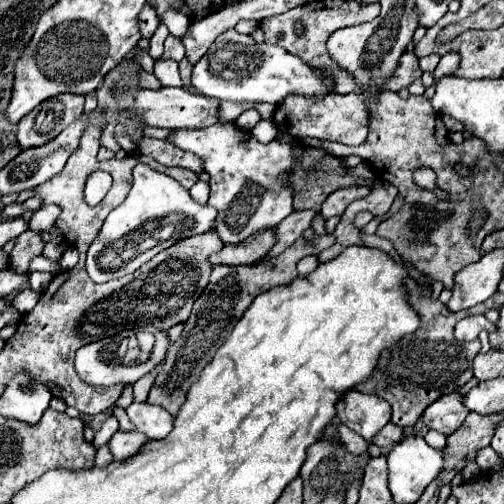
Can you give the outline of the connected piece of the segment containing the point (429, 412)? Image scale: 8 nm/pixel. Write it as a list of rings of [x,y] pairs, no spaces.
[[[445,394],[425,408],[425,412],[421,414],[421,420],[429,430],[437,430],[449,436],[463,424],[467,414],[469,410],[463,406],[463,400],[459,394]]]

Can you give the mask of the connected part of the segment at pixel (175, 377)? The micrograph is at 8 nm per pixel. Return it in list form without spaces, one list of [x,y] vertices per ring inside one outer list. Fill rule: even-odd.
[[[333,234],[315,236],[312,241],[301,238],[277,258],[263,260],[253,266],[213,266],[209,284],[205,286],[205,292],[197,298],[197,304],[193,304],[193,312],[185,322],[183,334],[179,336],[177,342],[169,346],[163,368],[155,376],[155,382],[149,390],[147,402],[167,408],[167,412],[175,416],[175,412],[179,412],[181,404],[185,402],[189,386],[199,378],[201,370],[213,360],[221,344],[225,344],[225,340],[229,338],[229,332],[233,330],[237,320],[243,316],[245,308],[249,308],[253,298],[261,292],[269,292],[269,288],[291,284],[297,278],[297,262],[301,258],[309,254],[319,254],[335,242],[336,238]]]

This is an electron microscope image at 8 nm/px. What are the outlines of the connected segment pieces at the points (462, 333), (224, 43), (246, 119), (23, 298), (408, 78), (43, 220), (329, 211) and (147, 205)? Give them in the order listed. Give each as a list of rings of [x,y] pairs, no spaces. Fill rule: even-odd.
[[[483,314],[479,316],[467,316],[457,322],[455,326],[455,338],[459,342],[469,342],[478,337],[481,330],[495,330],[495,324],[491,324]]]
[[[235,30],[223,32],[205,52],[205,56],[193,66],[193,86],[201,94],[219,100],[269,104],[281,104],[281,100],[291,94],[321,100],[321,96],[333,92],[333,80],[325,74],[325,70],[305,64],[301,58],[289,54],[281,46],[265,42],[257,44],[251,36],[243,36]]]
[[[251,108],[251,110],[245,110],[245,112],[243,112],[243,114],[241,114],[241,116],[235,120],[235,126],[237,126],[239,130],[251,132],[259,120],[261,120],[259,112],[257,112],[255,108]]]
[[[27,288],[27,290],[23,290],[23,292],[13,300],[13,308],[17,308],[21,314],[27,314],[27,312],[39,302],[39,298],[41,298],[39,292]]]
[[[405,52],[405,54],[401,56],[401,60],[399,60],[395,72],[393,72],[393,76],[381,86],[381,90],[399,92],[399,90],[407,88],[411,82],[419,80],[421,74],[423,74],[423,72],[421,72],[421,68],[419,68],[419,62],[417,62],[415,54]]]
[[[47,204],[43,206],[41,210],[37,210],[29,222],[29,228],[35,230],[35,232],[41,232],[41,230],[51,230],[51,226],[55,224],[57,216],[61,214],[61,208],[57,204]]]
[[[349,186],[349,188],[341,188],[335,190],[321,206],[321,216],[323,218],[331,218],[331,216],[341,216],[347,208],[349,202],[357,200],[357,198],[365,198],[369,194],[369,190],[365,186]]]
[[[139,164],[133,170],[133,186],[123,204],[119,204],[107,216],[99,236],[89,246],[87,252],[87,274],[93,282],[109,282],[141,268],[157,252],[173,246],[187,236],[197,236],[201,232],[213,230],[217,210],[209,204],[199,204],[189,196],[177,180],[155,172],[153,168]],[[145,228],[149,236],[129,236],[131,232]]]

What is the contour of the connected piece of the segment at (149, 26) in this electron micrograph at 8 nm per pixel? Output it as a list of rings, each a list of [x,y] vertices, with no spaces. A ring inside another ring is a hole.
[[[146,2],[144,8],[139,14],[139,25],[142,38],[149,39],[156,31],[160,22],[156,10]]]

